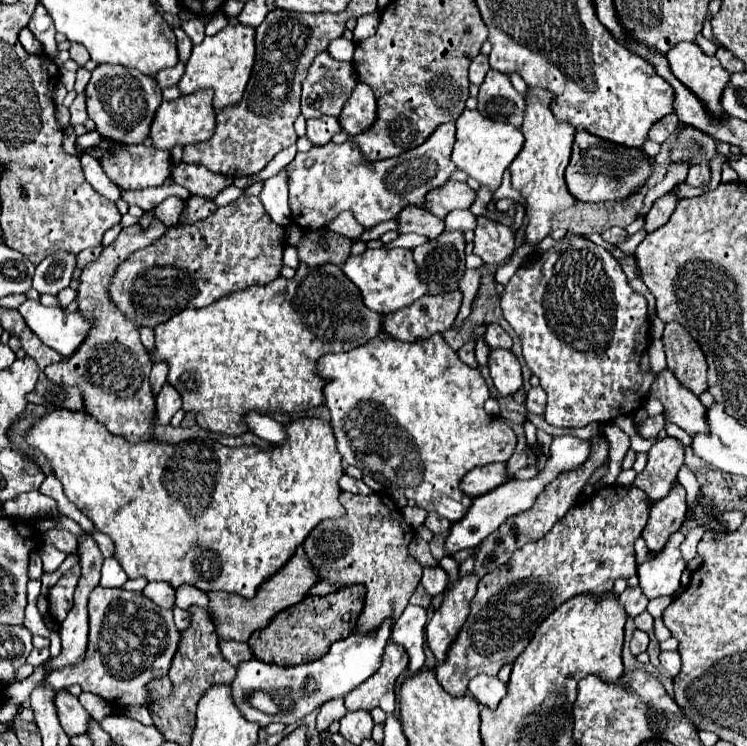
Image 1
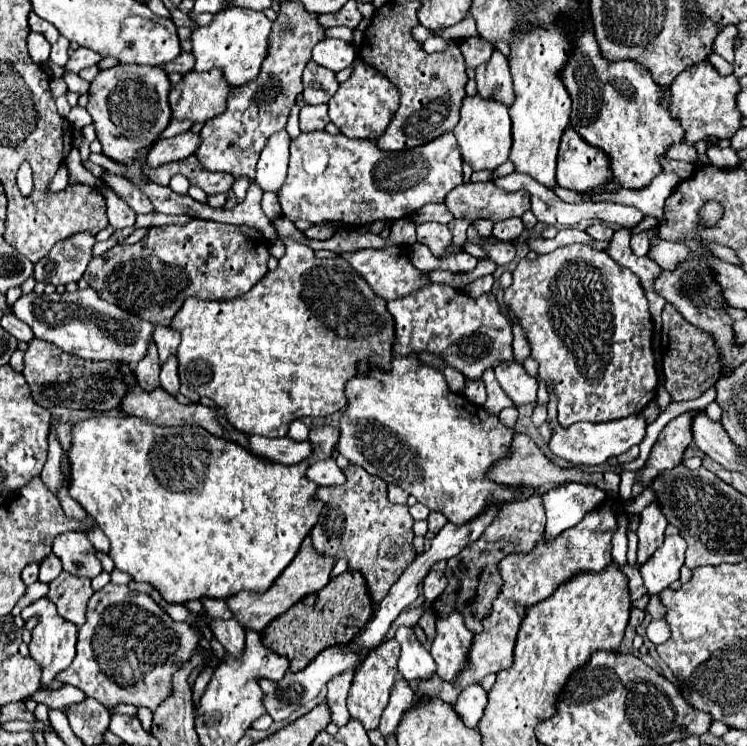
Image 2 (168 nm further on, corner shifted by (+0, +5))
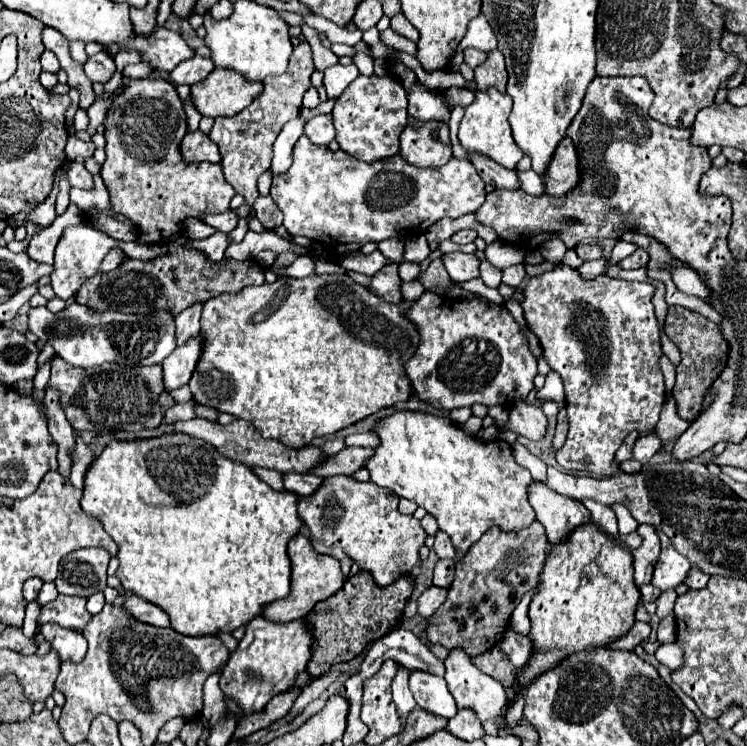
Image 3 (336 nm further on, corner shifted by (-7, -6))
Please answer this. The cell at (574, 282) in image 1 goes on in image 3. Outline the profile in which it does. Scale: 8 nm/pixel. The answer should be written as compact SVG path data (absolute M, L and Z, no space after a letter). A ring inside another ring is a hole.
M557 264L553 270L541 274L541 276L533 276L529 278L525 290L523 290L523 296L525 300L521 302L523 306L523 316L525 316L525 322L529 326L529 330L539 338L541 342L541 348L543 348L543 356L547 360L547 364L551 366L551 370L555 370L563 384L565 384L565 398L567 398L567 416L569 416L569 434L567 434L567 440L563 444L563 448L557 452L557 462L561 468L565 468L567 472L573 472L573 470L589 470L593 474L599 474L599 476L613 476L619 472L619 462L615 460L615 452L617 448L621 446L621 442L627 438L627 434L631 434L633 430L637 430L639 434L649 434L657 420L659 420L659 412L665 404L665 382L663 382L663 372L659 368L659 356L663 354L661 352L661 340L659 340L659 324L657 324L657 318L655 318L655 312L653 312L653 304L651 304L651 296L653 296L655 288L647 282L627 282L627 280L621 280L621 278L609 278L605 274L599 274L597 278L593 280L585 280L579 270L567 266L567 264Z

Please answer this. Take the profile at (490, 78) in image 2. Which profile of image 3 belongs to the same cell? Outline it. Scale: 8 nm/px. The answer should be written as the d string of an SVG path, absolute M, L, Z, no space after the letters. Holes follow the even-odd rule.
M499 50L489 52L487 60L475 68L475 82L477 90L487 92L489 88L497 88L499 92L505 92L507 86L507 70L505 70L505 56Z

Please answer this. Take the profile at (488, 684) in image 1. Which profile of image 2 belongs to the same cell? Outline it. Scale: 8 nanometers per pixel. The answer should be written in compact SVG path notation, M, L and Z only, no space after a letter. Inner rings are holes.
M468 685L460 697L454 703L454 711L458 713L458 717L462 719L462 723L470 729L478 729L478 723L482 719L484 707L488 703L486 691L482 689L482 685Z

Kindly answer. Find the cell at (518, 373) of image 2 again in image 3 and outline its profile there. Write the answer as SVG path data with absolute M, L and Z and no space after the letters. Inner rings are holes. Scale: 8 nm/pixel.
M515 400L509 410L509 420L505 426L499 428L499 432L511 430L515 434L527 436L529 440L539 440L547 430L547 418L539 406L533 406L525 400Z

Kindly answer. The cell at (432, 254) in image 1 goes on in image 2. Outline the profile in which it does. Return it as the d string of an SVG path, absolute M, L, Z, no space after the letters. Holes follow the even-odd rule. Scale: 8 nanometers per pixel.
M452 219L448 223L448 229L454 235L454 245L460 247L460 245L466 243L466 229L468 229L468 225L470 225L470 221L464 221L464 219Z

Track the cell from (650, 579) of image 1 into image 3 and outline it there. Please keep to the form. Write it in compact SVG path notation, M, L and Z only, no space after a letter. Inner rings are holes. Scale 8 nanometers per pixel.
M669 546L661 550L651 584L657 586L659 590L677 588L679 584L683 584L689 570L691 570L691 562L683 554L679 554L673 546Z

